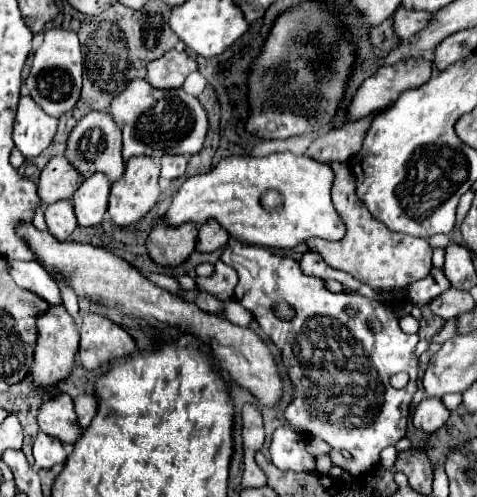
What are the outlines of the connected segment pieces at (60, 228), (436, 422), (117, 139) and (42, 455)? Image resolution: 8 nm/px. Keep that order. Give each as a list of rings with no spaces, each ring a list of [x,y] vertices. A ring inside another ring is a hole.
[[[65,199],[65,201],[57,201],[53,205],[47,205],[45,207],[45,221],[47,221],[49,233],[57,241],[67,241],[69,235],[73,233],[73,229],[77,227],[71,201]]]
[[[423,399],[413,411],[413,425],[419,431],[435,433],[449,419],[449,411],[445,409],[441,399]]]
[[[91,111],[69,133],[65,157],[83,179],[91,177],[93,173],[107,173],[109,181],[117,181],[125,171],[125,163],[121,159],[121,129],[109,115]]]
[[[39,433],[35,439],[33,457],[35,457],[35,465],[39,469],[53,469],[55,465],[67,461],[67,453],[63,449],[63,443],[55,437],[45,435],[45,433]]]

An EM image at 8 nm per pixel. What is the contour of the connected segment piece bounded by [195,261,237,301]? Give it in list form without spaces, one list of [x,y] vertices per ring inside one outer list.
[[[217,261],[213,277],[197,277],[195,281],[203,291],[211,291],[213,297],[227,301],[233,297],[233,289],[237,285],[237,273],[229,265]]]

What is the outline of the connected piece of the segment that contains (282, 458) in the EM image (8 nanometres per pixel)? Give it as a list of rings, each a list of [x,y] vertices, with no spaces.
[[[281,425],[273,433],[271,459],[279,469],[313,469],[315,457],[307,451],[305,441],[291,427]]]

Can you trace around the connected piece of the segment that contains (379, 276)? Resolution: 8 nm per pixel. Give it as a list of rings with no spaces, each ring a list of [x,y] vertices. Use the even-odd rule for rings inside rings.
[[[331,163],[331,169],[335,173],[331,199],[333,205],[343,219],[347,233],[343,241],[319,241],[313,237],[307,241],[309,249],[319,253],[323,261],[339,271],[345,271],[353,275],[357,281],[369,285],[373,291],[387,293],[393,297],[399,297],[405,293],[407,285],[427,277],[431,271],[431,247],[421,237],[411,237],[405,233],[391,233],[381,221],[373,219],[371,213],[363,207],[363,203],[355,195],[355,177],[347,163]]]

